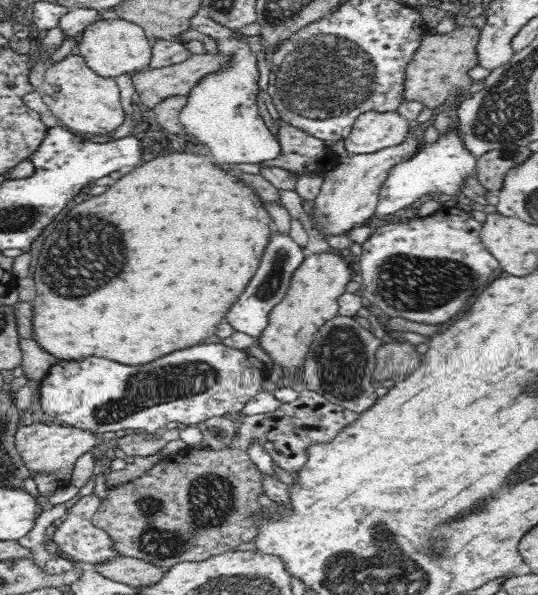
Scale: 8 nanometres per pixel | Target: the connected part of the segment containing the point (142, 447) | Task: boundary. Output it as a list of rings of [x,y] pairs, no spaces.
[[[173,425],[167,427],[163,431],[156,432],[155,436],[146,435],[140,436],[138,434],[125,435],[117,441],[117,447],[126,453],[126,456],[150,456],[158,453],[167,442],[179,438],[180,427]]]

